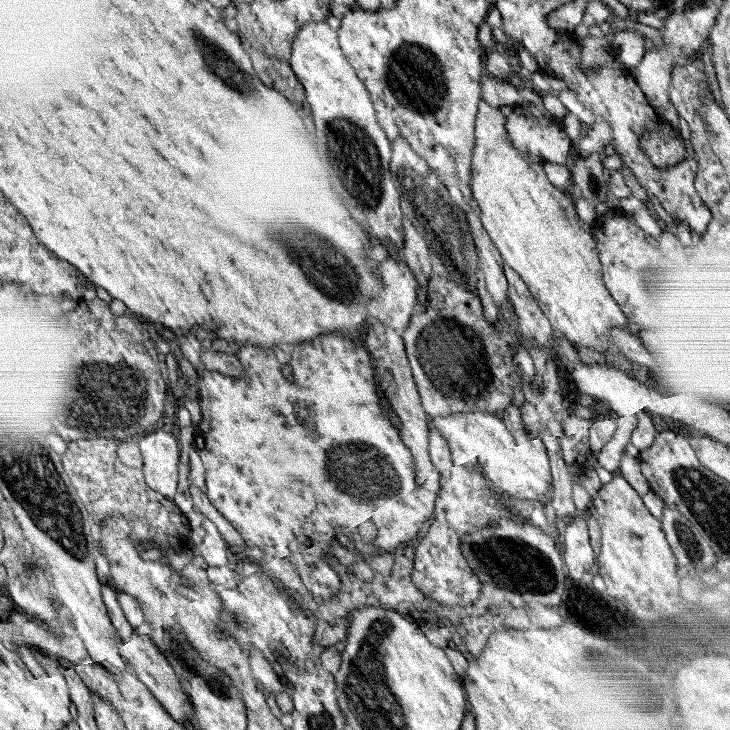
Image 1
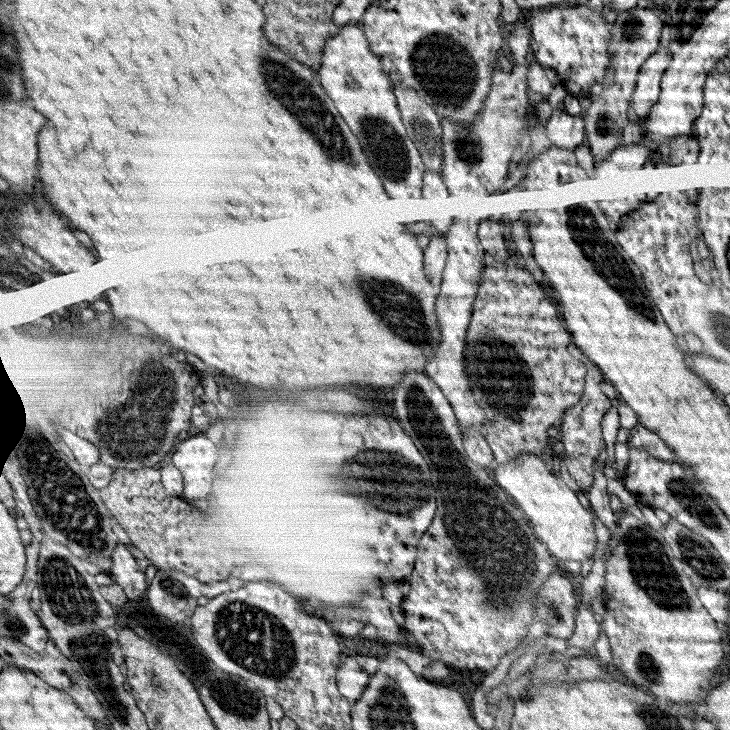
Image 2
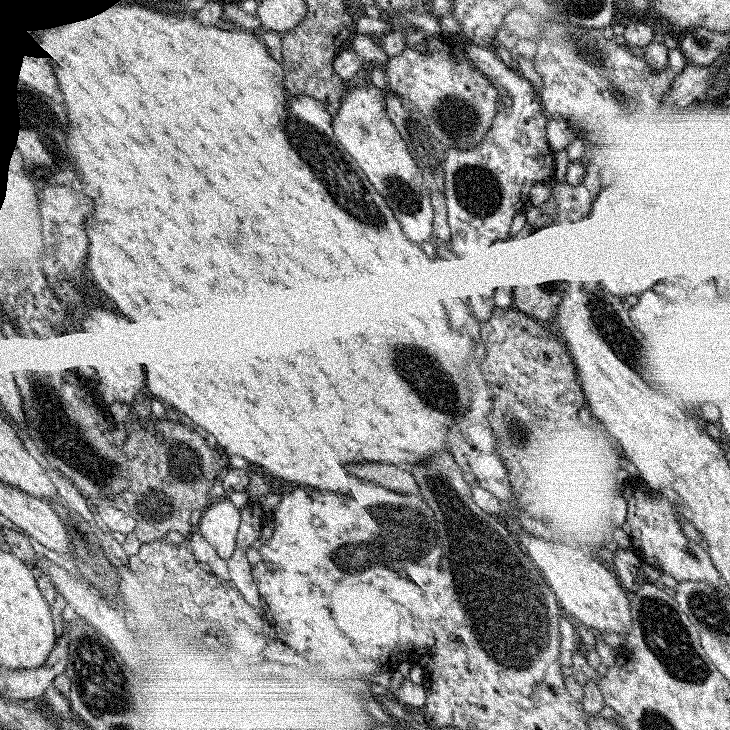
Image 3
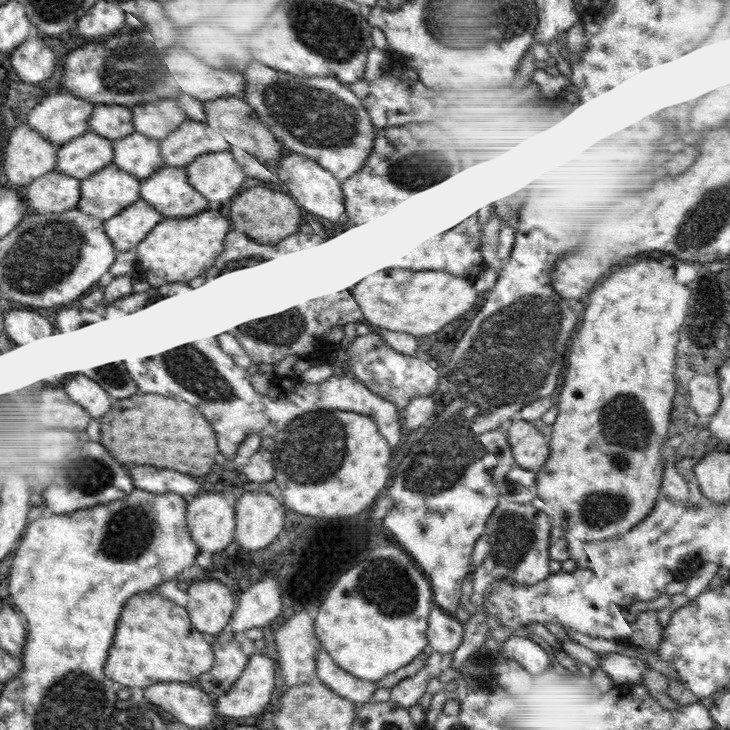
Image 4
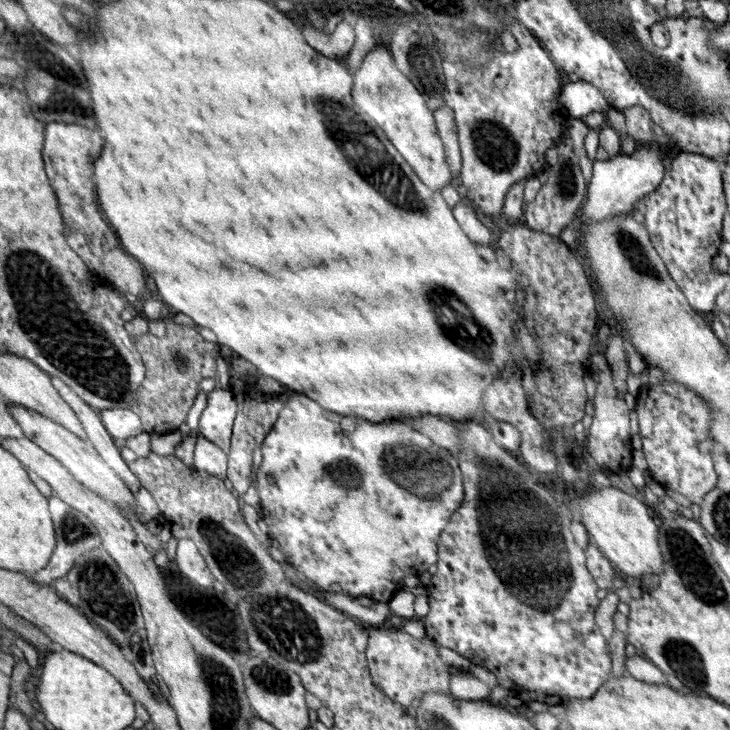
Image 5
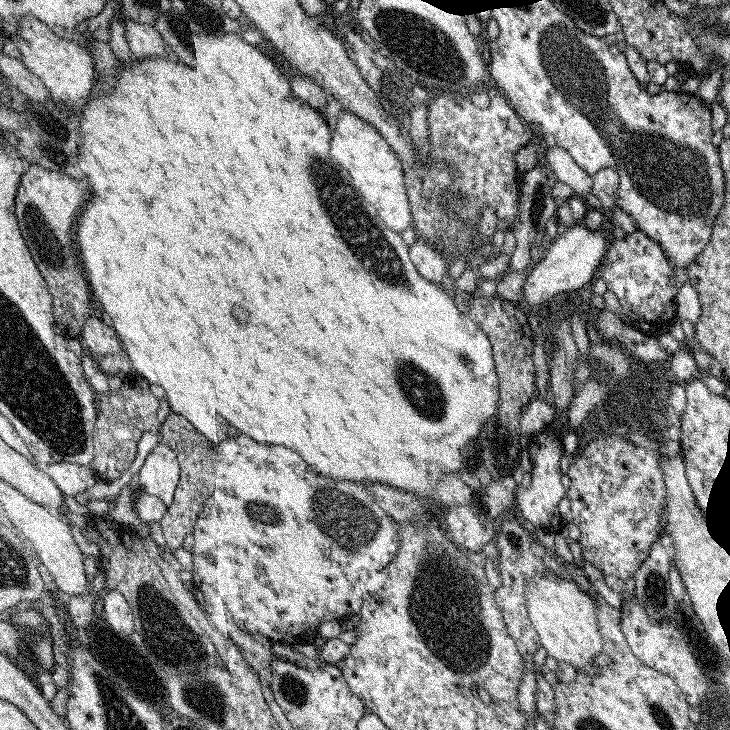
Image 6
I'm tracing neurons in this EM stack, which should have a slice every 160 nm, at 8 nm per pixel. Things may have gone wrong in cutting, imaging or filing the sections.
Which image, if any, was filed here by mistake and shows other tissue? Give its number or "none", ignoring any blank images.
4

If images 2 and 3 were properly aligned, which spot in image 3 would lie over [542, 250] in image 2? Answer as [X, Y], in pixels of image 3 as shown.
[547, 314]

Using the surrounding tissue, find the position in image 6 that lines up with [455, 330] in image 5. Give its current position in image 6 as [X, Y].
[393, 375]

